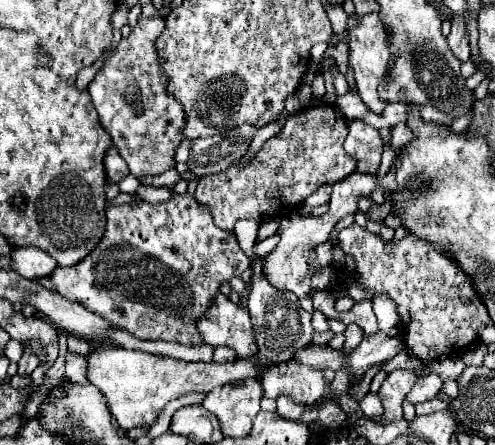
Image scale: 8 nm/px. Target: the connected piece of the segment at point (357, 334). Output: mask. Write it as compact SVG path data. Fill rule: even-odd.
M348 325L346 333L344 333L346 341L344 341L344 351L354 351L358 345L360 345L360 339L362 339L362 329L358 325Z

